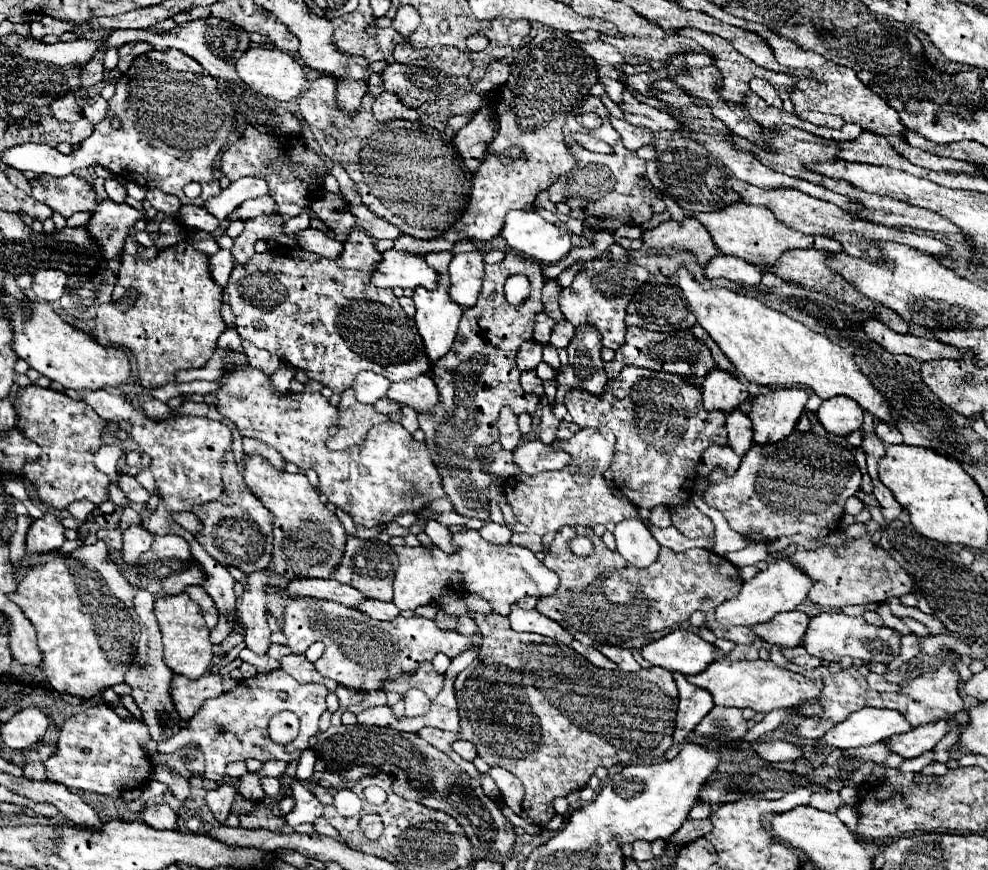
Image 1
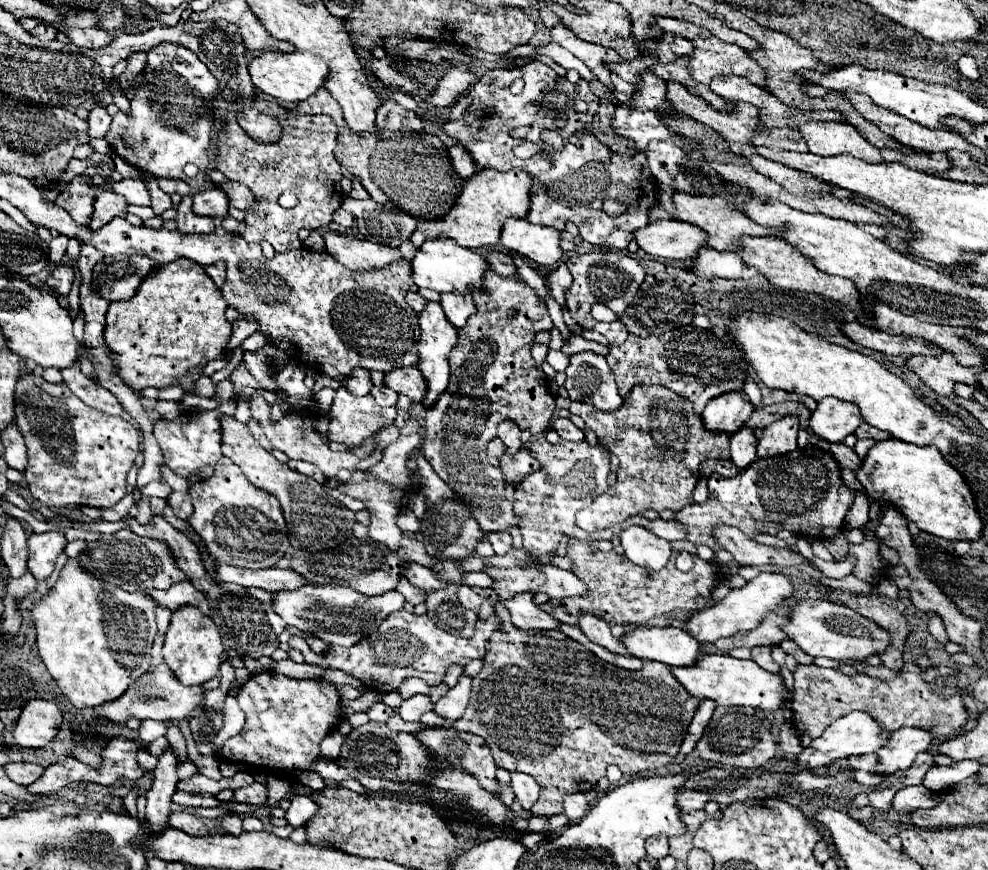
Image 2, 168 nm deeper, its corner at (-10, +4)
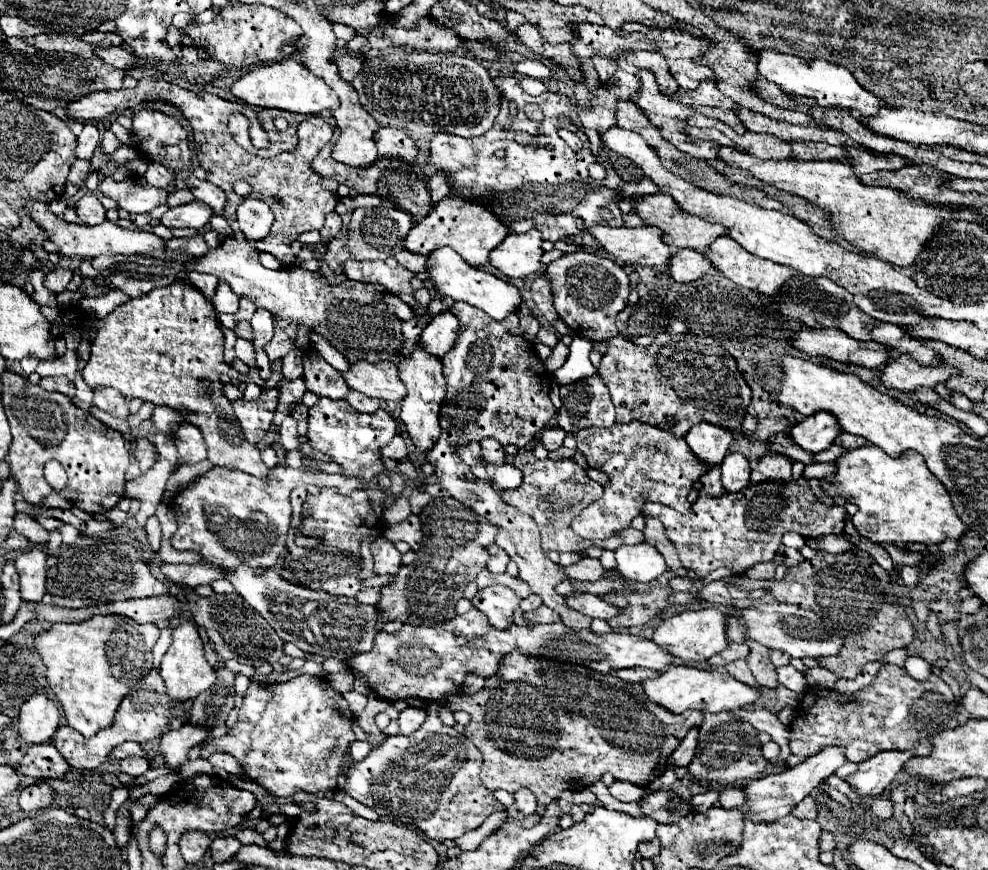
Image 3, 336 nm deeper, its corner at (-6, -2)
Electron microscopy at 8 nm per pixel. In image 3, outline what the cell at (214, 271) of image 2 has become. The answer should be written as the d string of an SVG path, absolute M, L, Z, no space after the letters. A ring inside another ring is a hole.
M190 272L188 274L188 282L200 290L208 300L214 296L216 292L216 286L218 286L218 278L212 276L212 274L202 274L202 272Z

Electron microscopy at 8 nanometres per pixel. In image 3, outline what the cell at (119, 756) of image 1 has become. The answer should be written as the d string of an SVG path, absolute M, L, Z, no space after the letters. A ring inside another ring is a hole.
M46 782L32 784L20 792L20 808L30 814L46 810L52 804L52 800L54 800L54 790Z

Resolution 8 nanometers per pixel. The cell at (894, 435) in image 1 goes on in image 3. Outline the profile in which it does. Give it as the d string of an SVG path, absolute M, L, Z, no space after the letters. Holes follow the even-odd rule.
M840 434L838 438L836 438L836 444L838 446L842 446L842 448L846 448L846 450L850 450L850 448L860 448L860 446L866 446L868 442L864 442L862 438L856 438L854 434Z

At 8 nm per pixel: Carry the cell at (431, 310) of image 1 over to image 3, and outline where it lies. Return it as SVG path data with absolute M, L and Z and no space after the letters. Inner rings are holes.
M420 346L412 352L412 358L408 358L408 362L404 362L404 366L398 366L398 376L404 382L408 394L402 400L400 406L400 420L406 426L406 432L410 434L416 450L420 454L426 454L428 450L432 450L432 446L436 444L436 440L442 434L442 428L438 424L438 412L440 412L440 404L444 400L444 392L446 392L446 380L442 374L442 362L438 358L432 358L430 354L424 354L424 350L420 350Z

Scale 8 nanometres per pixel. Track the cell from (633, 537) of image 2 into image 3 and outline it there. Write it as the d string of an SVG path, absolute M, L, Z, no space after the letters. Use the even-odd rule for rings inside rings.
M644 542L634 546L620 546L616 550L616 562L620 576L634 582L654 582L666 572L662 554Z

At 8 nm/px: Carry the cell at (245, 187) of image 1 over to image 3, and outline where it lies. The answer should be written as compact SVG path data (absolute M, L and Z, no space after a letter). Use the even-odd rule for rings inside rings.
M192 202L192 204L178 206L178 208L170 208L162 216L162 224L168 228L202 230L202 226L210 220L210 216L212 216L212 210L208 210L208 206L204 206L202 202Z

